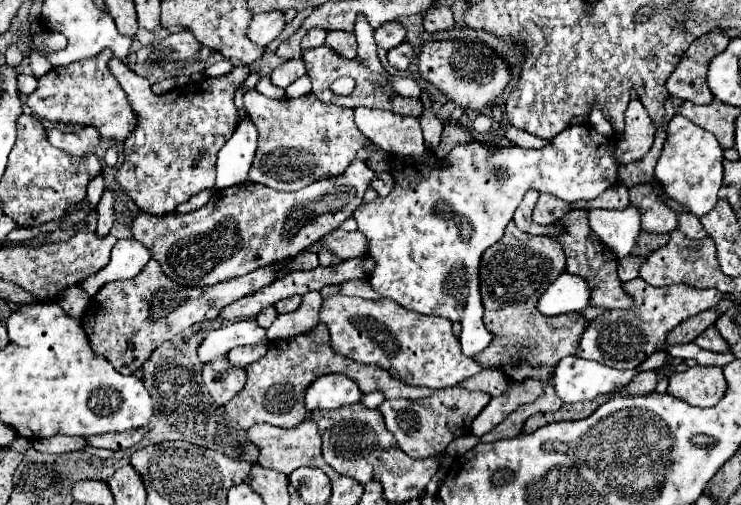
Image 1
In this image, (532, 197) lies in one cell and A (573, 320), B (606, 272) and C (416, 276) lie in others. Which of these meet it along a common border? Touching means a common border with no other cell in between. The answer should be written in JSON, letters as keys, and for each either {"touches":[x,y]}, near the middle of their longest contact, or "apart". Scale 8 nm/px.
{"A":{"touches":[530,233]},"B":{"touches":[564,229]},"C":{"touches":[523,198]}}

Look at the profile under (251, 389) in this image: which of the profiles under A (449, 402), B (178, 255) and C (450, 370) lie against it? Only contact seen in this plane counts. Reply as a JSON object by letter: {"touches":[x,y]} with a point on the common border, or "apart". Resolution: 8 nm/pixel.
{"A":{"touches":[410,399]},"B":"apart","C":{"touches":[370,364]}}

